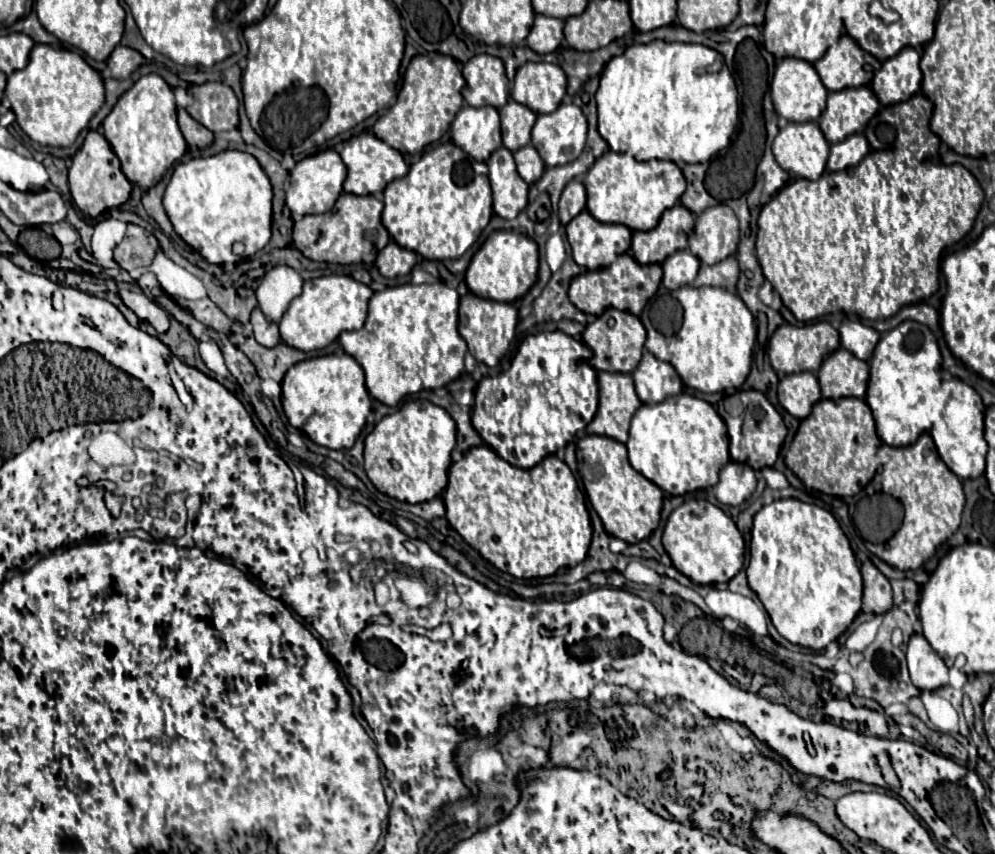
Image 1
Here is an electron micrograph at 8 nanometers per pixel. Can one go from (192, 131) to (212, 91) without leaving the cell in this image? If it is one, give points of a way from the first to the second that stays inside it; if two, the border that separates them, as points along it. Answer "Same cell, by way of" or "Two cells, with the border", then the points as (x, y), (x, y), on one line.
Two cells, with the border (186, 108), (187, 112), (199, 124), (202, 124), (207, 130), (214, 133)

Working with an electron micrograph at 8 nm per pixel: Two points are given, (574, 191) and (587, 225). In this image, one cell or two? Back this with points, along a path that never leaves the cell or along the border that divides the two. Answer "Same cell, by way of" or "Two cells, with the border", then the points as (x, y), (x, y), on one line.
Two cells, with the border (563, 228), (575, 216), (578, 216), (586, 209)

